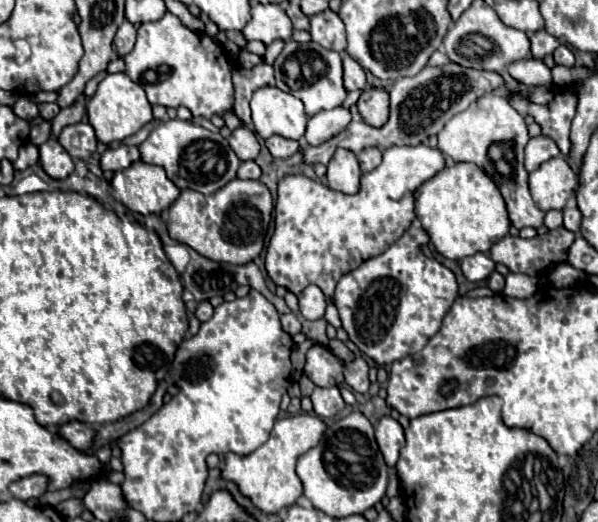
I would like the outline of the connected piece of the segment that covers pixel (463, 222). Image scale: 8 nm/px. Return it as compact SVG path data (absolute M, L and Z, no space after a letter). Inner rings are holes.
M471 162L445 166L429 178L415 192L415 212L435 248L451 260L463 260L475 252L489 252L489 248L507 236L511 228L503 196L495 182Z

